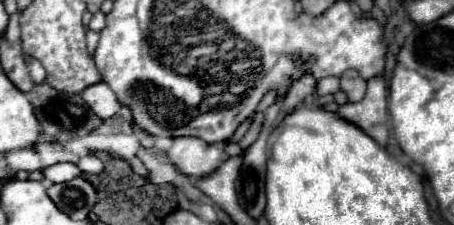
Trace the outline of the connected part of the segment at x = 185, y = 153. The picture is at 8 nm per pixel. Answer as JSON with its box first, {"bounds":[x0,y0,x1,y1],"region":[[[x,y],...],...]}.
{"bounds":[167,137,229,179],"region":[[[197,137],[173,139],[167,155],[181,173],[195,179],[211,175],[229,159],[229,155],[219,145],[209,145]]]}

